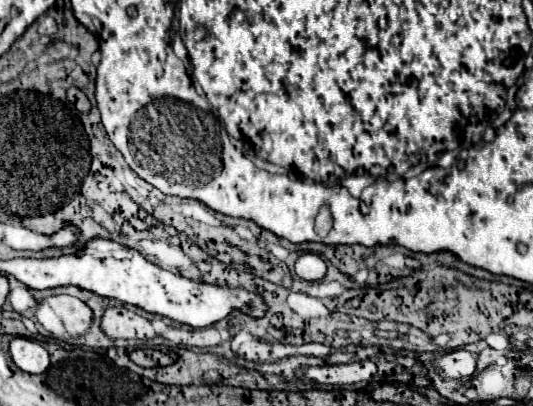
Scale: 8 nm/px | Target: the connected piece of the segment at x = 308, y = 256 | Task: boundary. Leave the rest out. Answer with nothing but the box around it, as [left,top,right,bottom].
[296,253,326,281]

